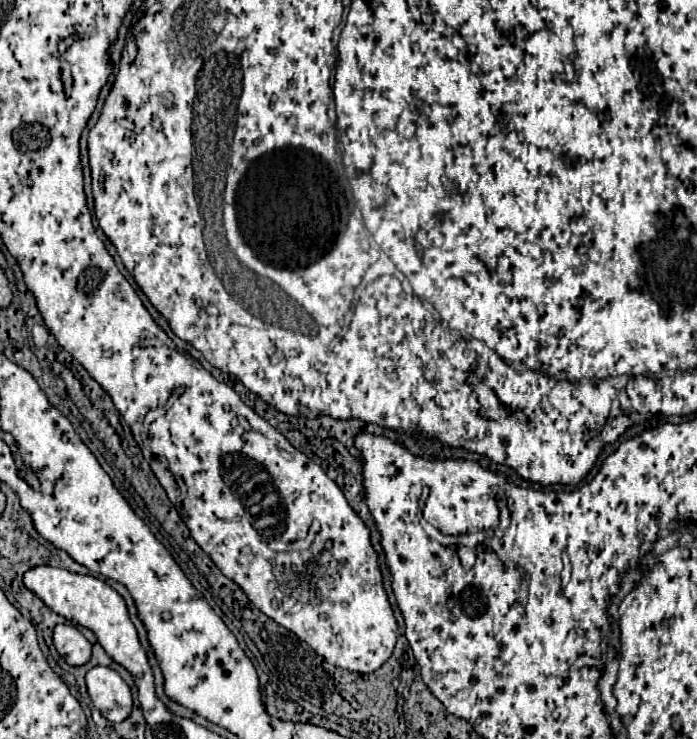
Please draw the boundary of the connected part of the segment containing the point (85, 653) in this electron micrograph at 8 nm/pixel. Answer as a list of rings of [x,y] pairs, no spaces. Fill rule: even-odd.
[[[56,624],[52,638],[54,638],[56,652],[66,660],[66,664],[82,666],[82,664],[86,664],[90,660],[92,646],[76,630],[76,626],[72,626],[72,624]]]

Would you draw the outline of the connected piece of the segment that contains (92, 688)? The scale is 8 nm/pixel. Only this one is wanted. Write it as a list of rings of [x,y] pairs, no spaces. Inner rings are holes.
[[[94,666],[86,672],[86,686],[92,704],[110,722],[122,722],[132,712],[132,692],[120,674],[106,666]]]

